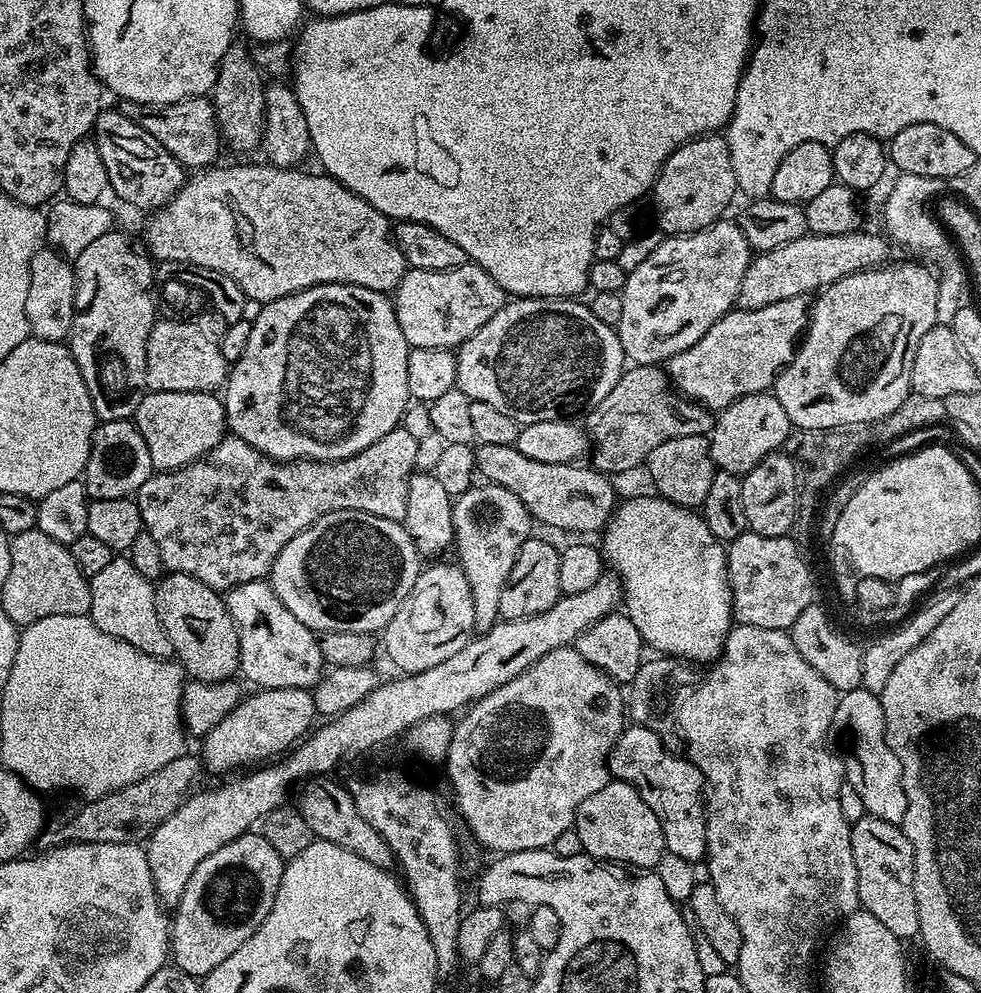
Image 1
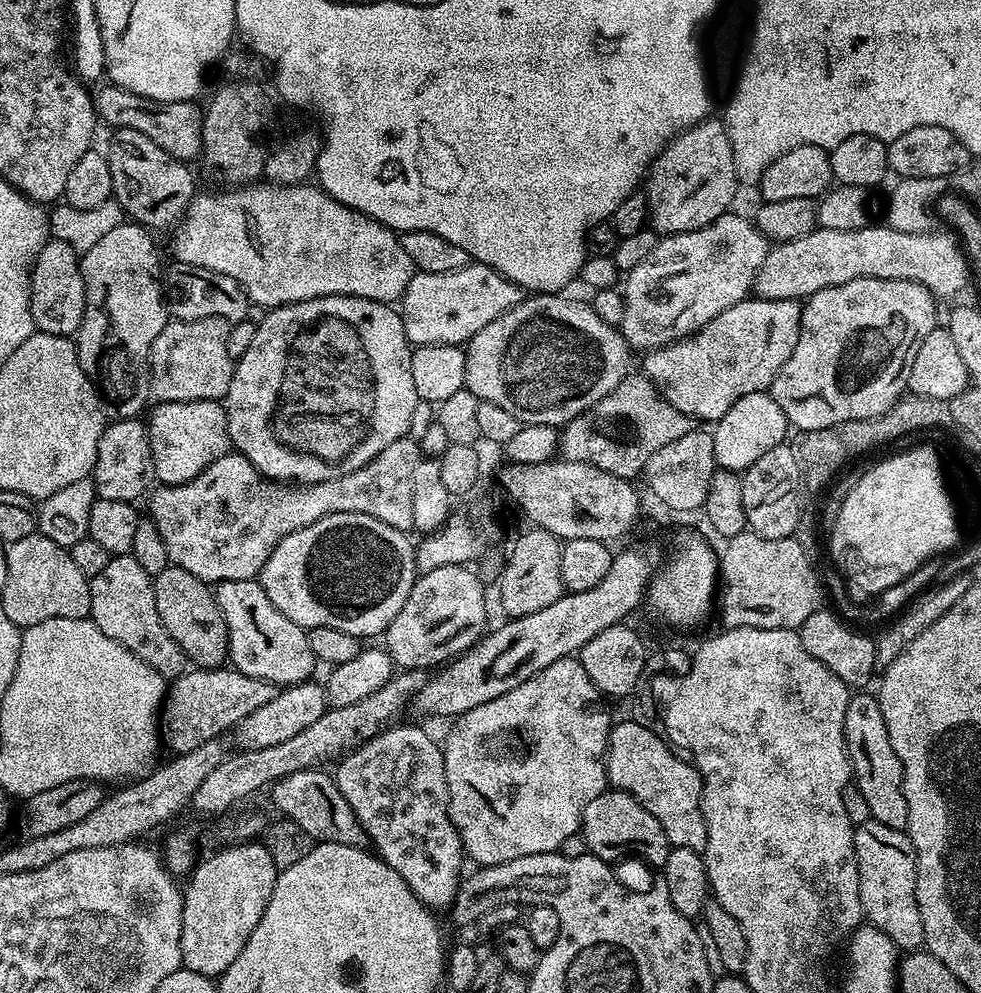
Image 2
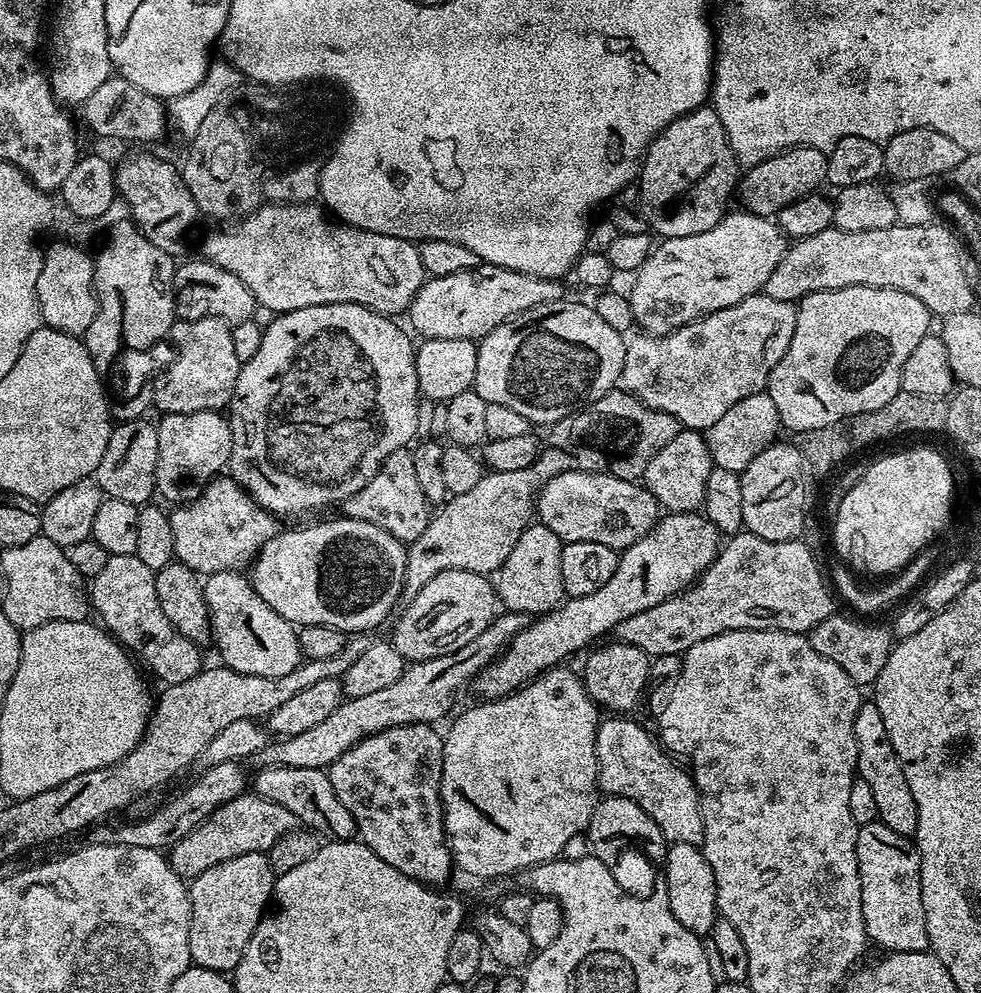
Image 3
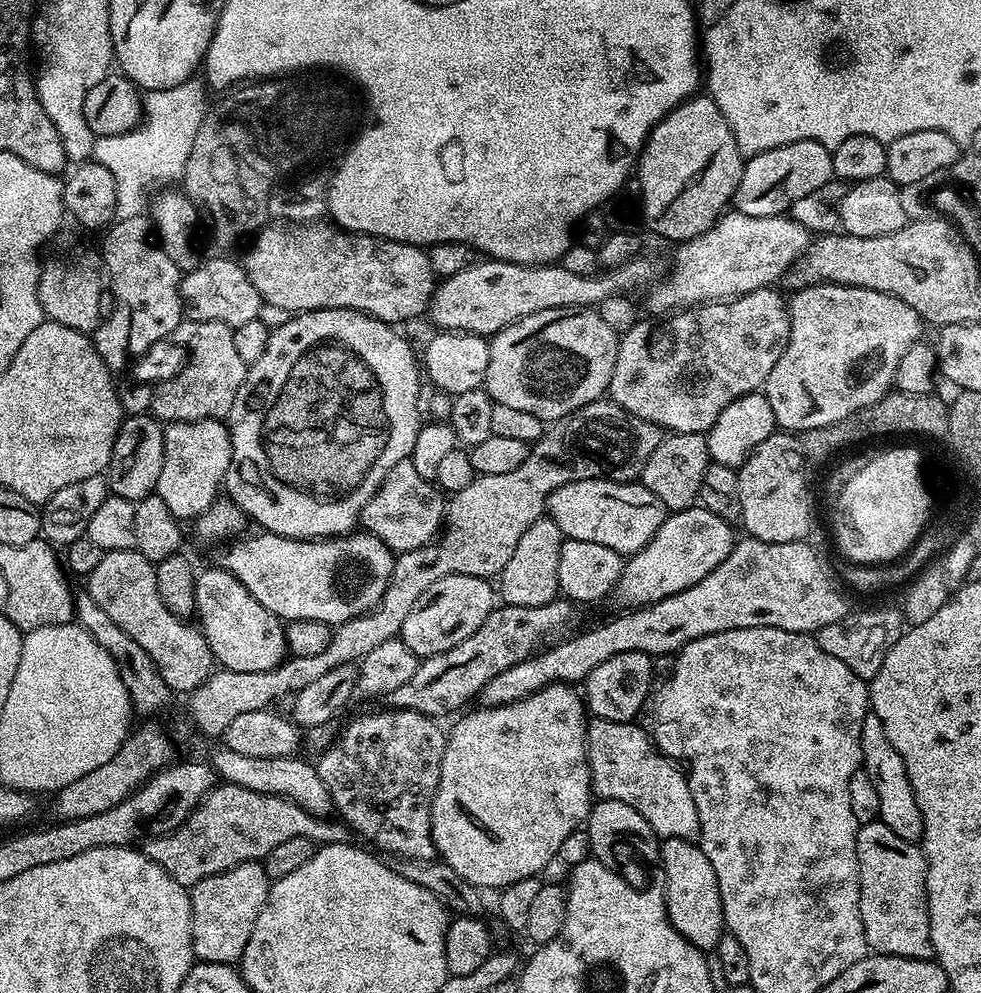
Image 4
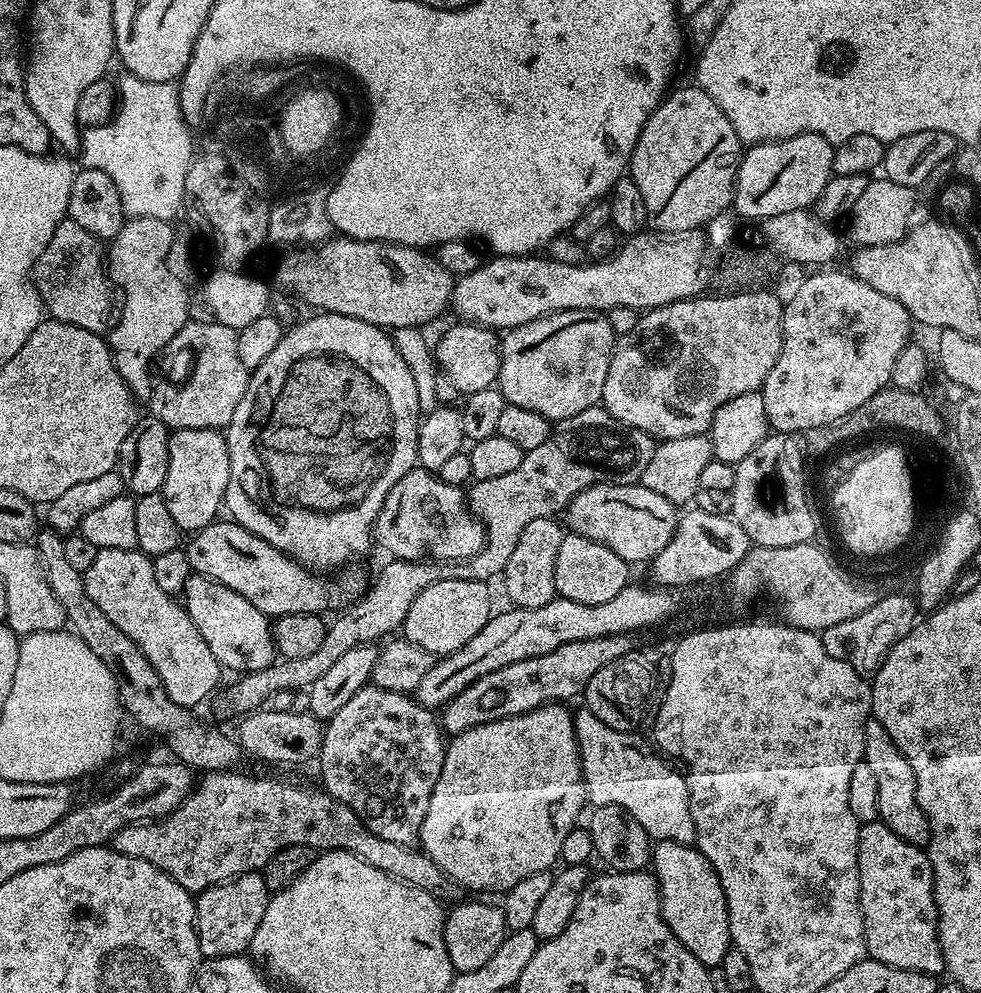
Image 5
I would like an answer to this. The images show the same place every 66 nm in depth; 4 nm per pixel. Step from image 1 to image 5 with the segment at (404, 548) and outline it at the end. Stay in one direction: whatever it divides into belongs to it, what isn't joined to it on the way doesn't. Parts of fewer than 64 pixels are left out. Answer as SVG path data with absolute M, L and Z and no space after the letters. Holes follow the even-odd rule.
M231 518L213 520L189 540L192 541L189 544L187 541L186 551L195 575L216 580L222 586L230 586L230 590L238 590L246 602L254 602L254 606L269 618L303 612L328 614L331 608L343 610L362 592L359 578L349 570L340 570L331 578L325 578L303 568L299 562L270 546L270 542L258 538L258 534L250 534L250 530Z

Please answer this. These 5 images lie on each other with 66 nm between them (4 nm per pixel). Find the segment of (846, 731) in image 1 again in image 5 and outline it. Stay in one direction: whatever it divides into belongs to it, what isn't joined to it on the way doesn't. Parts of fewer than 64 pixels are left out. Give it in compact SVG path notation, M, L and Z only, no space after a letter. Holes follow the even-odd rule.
M870 718L866 722L864 760L870 762L878 781L879 823L894 830L894 834L898 834L898 838L902 838L919 848L924 848L928 839L932 837L932 831L922 806L918 806L916 801L914 770L910 770L910 762L906 762L902 750L898 750L898 746L894 746L890 734L886 734L886 726L882 726L882 722L878 722L875 718Z

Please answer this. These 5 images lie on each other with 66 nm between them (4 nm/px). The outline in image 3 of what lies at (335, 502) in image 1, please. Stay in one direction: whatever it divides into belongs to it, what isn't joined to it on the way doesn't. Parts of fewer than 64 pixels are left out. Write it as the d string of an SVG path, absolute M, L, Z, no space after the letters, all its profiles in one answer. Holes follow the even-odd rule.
M399 448L390 454L390 458L384 460L384 465L342 505L343 515L350 518L358 518L362 522L374 522L374 526L382 526L386 534L394 534L394 538L411 542L426 530L430 519L430 505L428 499L422 494L422 488L418 486L418 478L414 474L414 462L412 452L408 448ZM228 474L209 480L195 500L173 507L168 522L174 534L175 559L204 578L215 572L247 569L261 546L270 542L278 531L277 517L258 506L258 502L254 502L243 486Z

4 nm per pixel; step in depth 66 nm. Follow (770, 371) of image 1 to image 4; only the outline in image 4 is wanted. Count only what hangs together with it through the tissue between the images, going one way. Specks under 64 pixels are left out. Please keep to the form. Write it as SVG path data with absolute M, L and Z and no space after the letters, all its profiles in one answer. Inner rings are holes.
M775 287L759 288L734 300L698 304L669 315L665 319L668 321L657 328L648 318L640 319L619 337L614 374L607 391L612 403L669 433L707 433L730 402L763 389L770 370L774 370L774 362L778 362L782 350L786 350L790 338L788 304L776 291Z

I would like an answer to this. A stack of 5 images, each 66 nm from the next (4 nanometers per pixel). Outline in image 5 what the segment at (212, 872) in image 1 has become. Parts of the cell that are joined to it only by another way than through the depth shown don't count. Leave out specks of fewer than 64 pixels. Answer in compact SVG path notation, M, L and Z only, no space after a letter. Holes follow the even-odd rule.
M247 872L227 880L225 884L215 884L195 897L196 933L200 955L204 958L217 956L239 956L252 947L254 930L266 914L270 893L260 872Z

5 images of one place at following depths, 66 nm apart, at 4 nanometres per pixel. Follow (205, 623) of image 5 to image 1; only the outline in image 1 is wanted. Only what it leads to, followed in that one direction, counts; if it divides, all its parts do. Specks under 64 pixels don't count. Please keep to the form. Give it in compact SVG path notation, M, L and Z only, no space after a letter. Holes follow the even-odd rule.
M267 579L242 582L229 588L224 605L236 623L240 643L240 672L257 689L306 688L313 689L320 681L326 665L317 633L308 628L274 594Z

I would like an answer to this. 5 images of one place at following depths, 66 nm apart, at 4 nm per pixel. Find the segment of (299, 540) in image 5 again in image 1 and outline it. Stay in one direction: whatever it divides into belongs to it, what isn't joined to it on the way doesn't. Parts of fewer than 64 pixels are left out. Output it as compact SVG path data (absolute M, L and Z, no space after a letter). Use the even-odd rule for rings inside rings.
M319 284L277 300L267 301L261 308L264 309L257 316L251 317L252 329L250 339L246 342L246 350L242 350L242 358L238 358L235 364L231 365L228 379L222 389L224 418L233 435L250 442L250 446L260 451L261 456L268 456L272 460L330 461L349 460L354 454L366 450L366 446L374 446L374 442L390 434L390 430L401 427L404 412L410 405L406 386L406 358L410 345L402 334L402 326L398 326L396 305L385 293L366 290L366 286L354 286L353 284Z

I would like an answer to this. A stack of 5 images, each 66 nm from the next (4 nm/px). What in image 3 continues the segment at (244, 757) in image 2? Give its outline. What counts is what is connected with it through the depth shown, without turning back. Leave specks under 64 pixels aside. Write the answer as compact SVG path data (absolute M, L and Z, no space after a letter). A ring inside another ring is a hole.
M505 611L497 615L490 622L490 626L486 626L486 630L482 630L482 634L474 638L474 642L466 642L462 650L454 650L454 654L442 654L438 658L409 663L398 682L390 682L390 686L365 694L363 698L341 699L334 714L329 714L323 722L318 722L318 726L302 730L302 734L273 739L265 748L250 757L251 763L256 763L257 769L278 766L294 766L298 770L327 769L360 740L387 728L407 724L435 725L435 720L442 719L451 710L456 695L467 684L469 687L475 681L476 675L486 665L491 664L529 623L529 617L520 612ZM238 760L218 762L218 766L203 769L197 780L192 780L181 792L176 792L161 808L153 810L149 816L141 820L132 820L129 824L116 824L113 828L96 826L91 829L90 840L94 844L125 844L139 848L155 848L157 850L170 850L186 834L190 834L202 821L218 806L230 802L234 798L245 795L250 784L249 773L244 773L245 765Z

